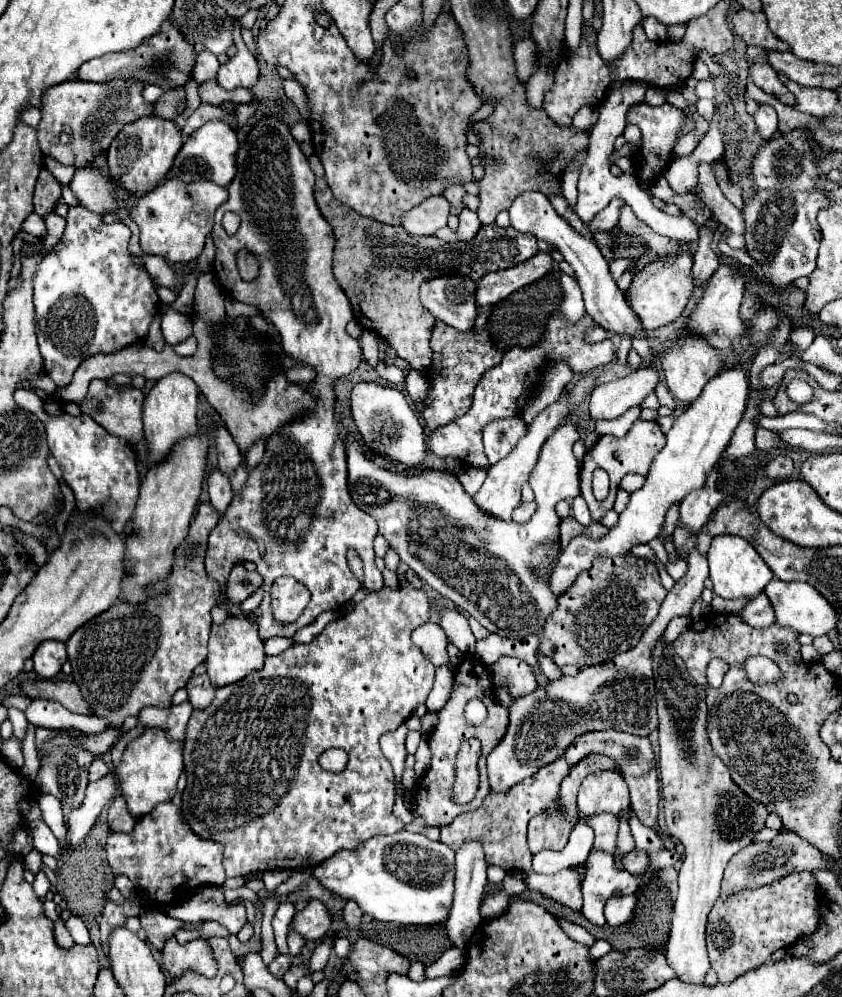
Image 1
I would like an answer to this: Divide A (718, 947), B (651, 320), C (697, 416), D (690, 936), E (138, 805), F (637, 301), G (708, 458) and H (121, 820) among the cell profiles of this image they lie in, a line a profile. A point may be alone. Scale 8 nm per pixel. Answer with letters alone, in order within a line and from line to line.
A
B F
C G
D
E
H

